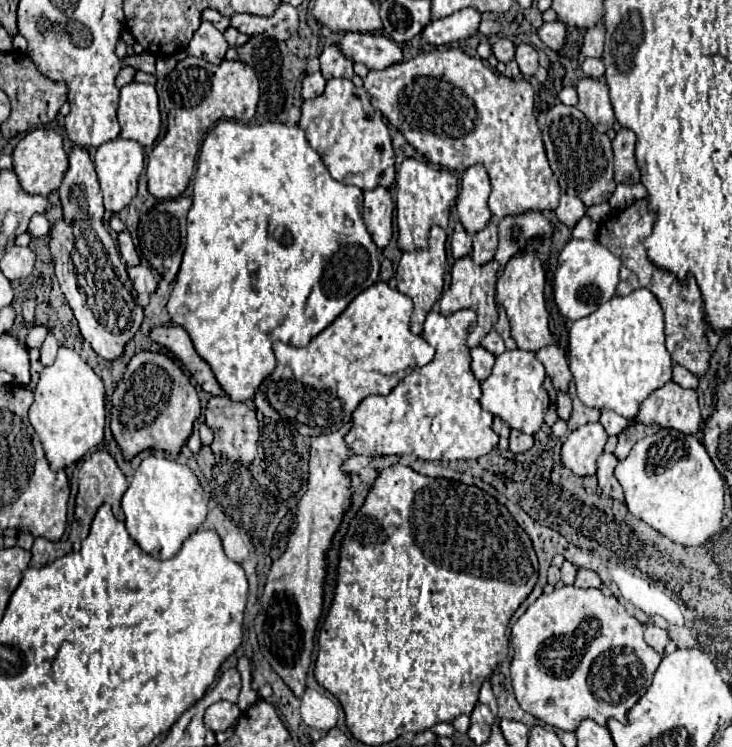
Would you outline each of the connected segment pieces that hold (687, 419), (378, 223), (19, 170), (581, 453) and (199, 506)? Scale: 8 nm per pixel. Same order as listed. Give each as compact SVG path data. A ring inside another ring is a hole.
M669 381L651 397L655 403L655 413L649 419L653 423L683 431L687 435L699 431L701 419L695 389L683 389L677 383Z
M383 187L365 191L363 195L363 221L367 225L367 231L371 233L375 245L379 249L385 249L393 237L393 199Z
M35 129L27 133L13 151L13 171L19 177L19 183L27 193L49 195L57 191L67 167L69 167L69 159L63 149L63 139L59 133L51 129Z
M587 423L575 429L561 447L561 461L575 475L595 475L597 459L603 453L607 433L601 423Z
M151 453L141 461L135 475L131 477L129 489L121 499L121 507L125 513L125 525L135 543L149 555L157 559L173 557L183 541L199 529L207 515L207 495L199 485L195 473L165 455Z

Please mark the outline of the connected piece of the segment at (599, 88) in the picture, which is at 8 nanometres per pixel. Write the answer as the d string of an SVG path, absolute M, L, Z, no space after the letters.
M583 77L577 83L577 95L579 103L577 109L585 113L585 117L597 127L597 131L605 133L607 129L613 127L615 117L613 117L613 107L609 103L609 87L603 81Z

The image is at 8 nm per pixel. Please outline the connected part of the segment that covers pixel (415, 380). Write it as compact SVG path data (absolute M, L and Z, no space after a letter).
M461 309L451 315L431 311L425 319L423 337L435 347L435 359L409 373L389 395L369 395L353 411L353 427L345 437L345 443L355 455L381 457L381 455L417 455L427 461L457 461L457 459L479 459L493 451L499 435L491 429L493 415L481 409L481 383L471 371L471 353L467 347L469 327L477 315L473 309Z

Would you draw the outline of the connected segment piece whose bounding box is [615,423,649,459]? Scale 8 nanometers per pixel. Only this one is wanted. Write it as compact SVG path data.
M631 423L631 425L619 435L619 443L617 443L617 449L615 449L615 457L617 457L617 459L625 459L625 457L631 453L633 445L635 445L641 437L645 437L645 435L649 435L649 429L647 429L645 425L641 425L641 423Z

